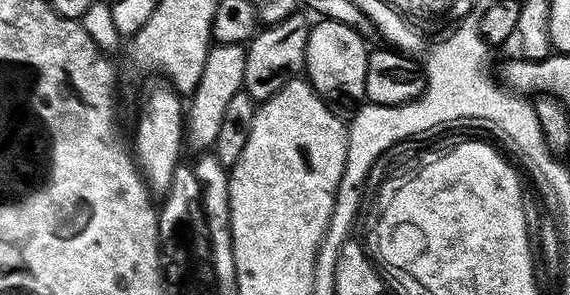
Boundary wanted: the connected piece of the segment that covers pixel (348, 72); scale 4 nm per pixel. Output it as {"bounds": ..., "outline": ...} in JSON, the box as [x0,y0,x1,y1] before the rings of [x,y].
{"bounds":[303,19,370,110],"outline":[[[318,19],[309,29],[303,72],[311,87],[334,109],[353,110],[366,99],[364,87],[370,49],[365,48],[364,39],[351,26],[329,19]]]}

